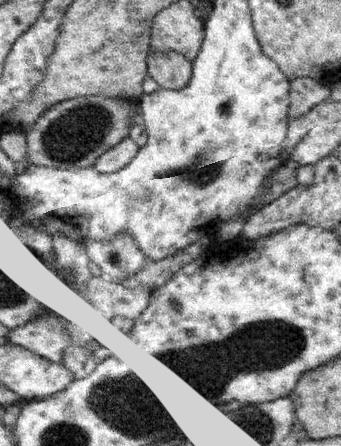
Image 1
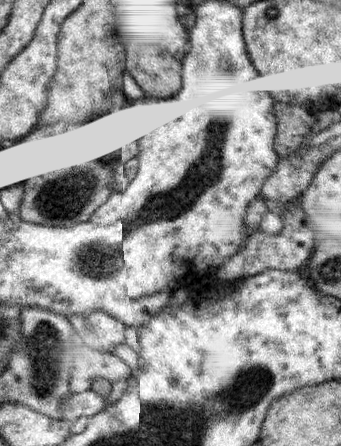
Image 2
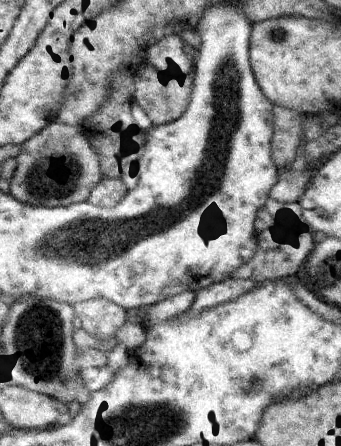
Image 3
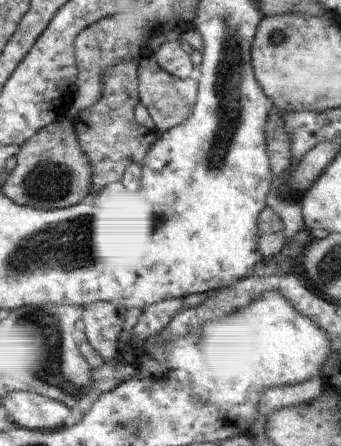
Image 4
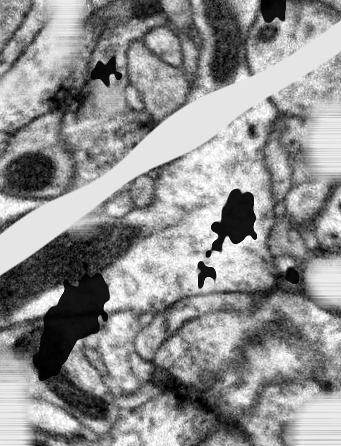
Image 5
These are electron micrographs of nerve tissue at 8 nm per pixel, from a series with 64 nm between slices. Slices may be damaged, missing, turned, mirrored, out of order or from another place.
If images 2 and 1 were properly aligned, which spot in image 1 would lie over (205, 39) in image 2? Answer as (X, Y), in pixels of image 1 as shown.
(220, 28)

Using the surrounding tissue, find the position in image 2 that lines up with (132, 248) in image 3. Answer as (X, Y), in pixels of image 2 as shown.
(133, 241)

